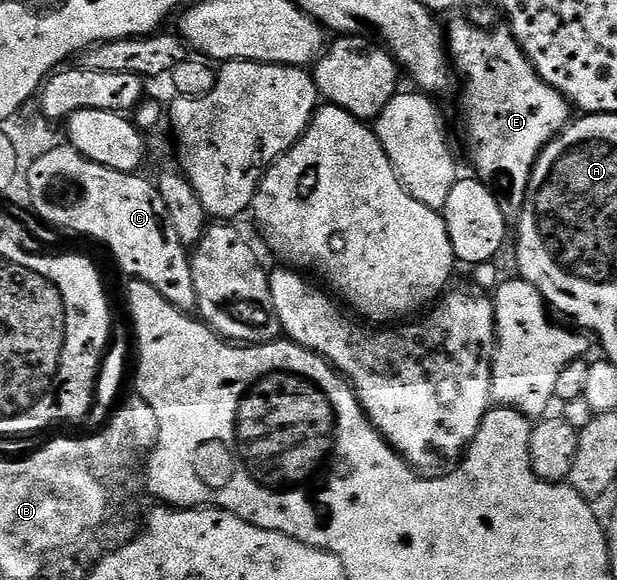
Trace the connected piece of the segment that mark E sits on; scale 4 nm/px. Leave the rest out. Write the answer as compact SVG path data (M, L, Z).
M455 17L452 19L455 20L452 21L451 28L448 26L445 31L445 42L447 44L450 62L453 64L458 78L459 75L463 78L463 127L471 134L471 159L475 162L474 174L482 179L483 182L494 191L501 205L501 213L505 213L505 217L508 221L515 221L518 220L519 215L523 211L523 206L525 205L527 186L531 180L531 170L535 168L535 162L539 160L540 153L563 132L563 128L566 127L568 123L572 122L573 114L571 115L571 111L573 112L573 104L571 104L560 91L553 89L553 85L549 85L536 73L535 66L528 61L527 55L522 48L519 47L518 40L515 39L515 36L510 30L482 31L481 28L474 27L474 25L467 20L470 18Z

